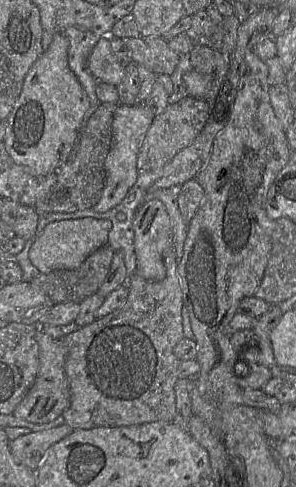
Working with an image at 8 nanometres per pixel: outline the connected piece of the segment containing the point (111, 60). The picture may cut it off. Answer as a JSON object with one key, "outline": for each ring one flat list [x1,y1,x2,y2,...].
{"outline":[[104,36,94,46,87,62,91,74,98,82,117,86,125,76,125,63,111,49,111,36]]}

